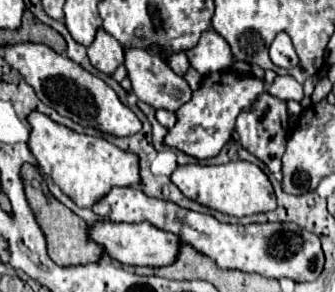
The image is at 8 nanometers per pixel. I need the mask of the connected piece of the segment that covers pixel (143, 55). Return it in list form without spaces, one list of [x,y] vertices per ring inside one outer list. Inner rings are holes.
[[[127,49],[125,51],[125,65],[127,65],[127,73],[129,79],[133,83],[133,91],[135,95],[155,107],[155,109],[167,109],[167,111],[177,111],[183,103],[187,103],[191,99],[191,87],[187,85],[187,81],[179,75],[175,75],[167,63],[163,63],[163,59],[159,59],[157,55],[151,55],[149,51],[143,49]]]

